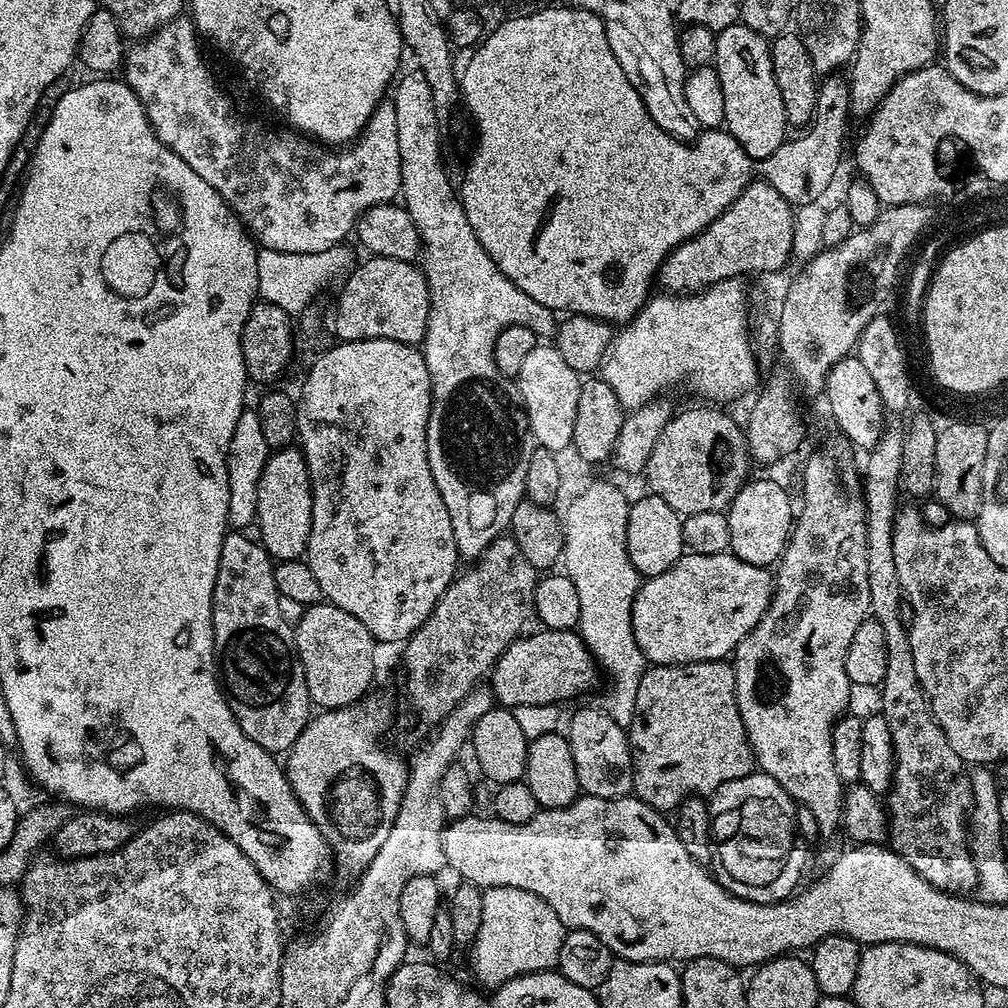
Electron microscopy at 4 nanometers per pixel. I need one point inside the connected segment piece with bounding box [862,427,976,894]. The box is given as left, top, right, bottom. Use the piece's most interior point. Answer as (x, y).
(929, 803)

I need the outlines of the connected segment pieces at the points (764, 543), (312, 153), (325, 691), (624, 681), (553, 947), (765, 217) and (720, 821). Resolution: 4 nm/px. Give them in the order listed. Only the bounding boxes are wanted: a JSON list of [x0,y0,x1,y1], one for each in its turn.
[[726,479,794,568],[122,14,402,254],[294,602,378,709],[562,480,646,725],[470,886,566,990],[659,179,795,294],[708,772,804,904]]

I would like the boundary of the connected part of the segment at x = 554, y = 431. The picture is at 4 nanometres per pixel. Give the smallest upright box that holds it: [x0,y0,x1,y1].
[518,346,581,454]

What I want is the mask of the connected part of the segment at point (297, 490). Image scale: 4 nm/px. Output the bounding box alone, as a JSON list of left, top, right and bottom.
[255,446,312,561]

